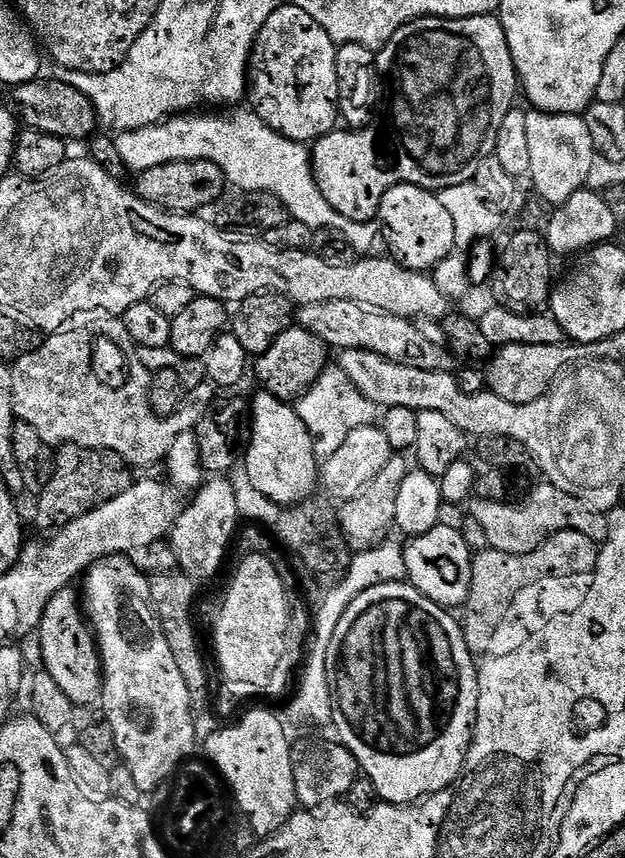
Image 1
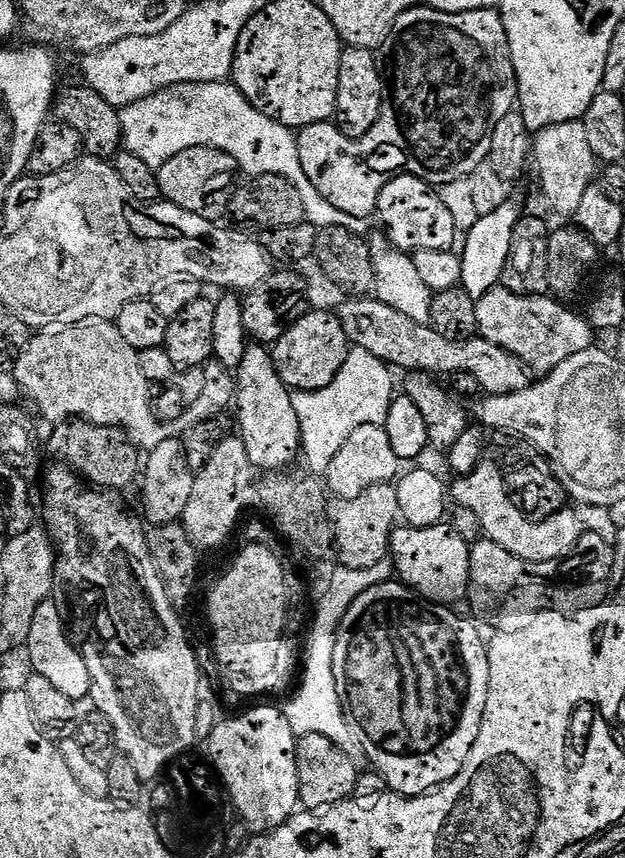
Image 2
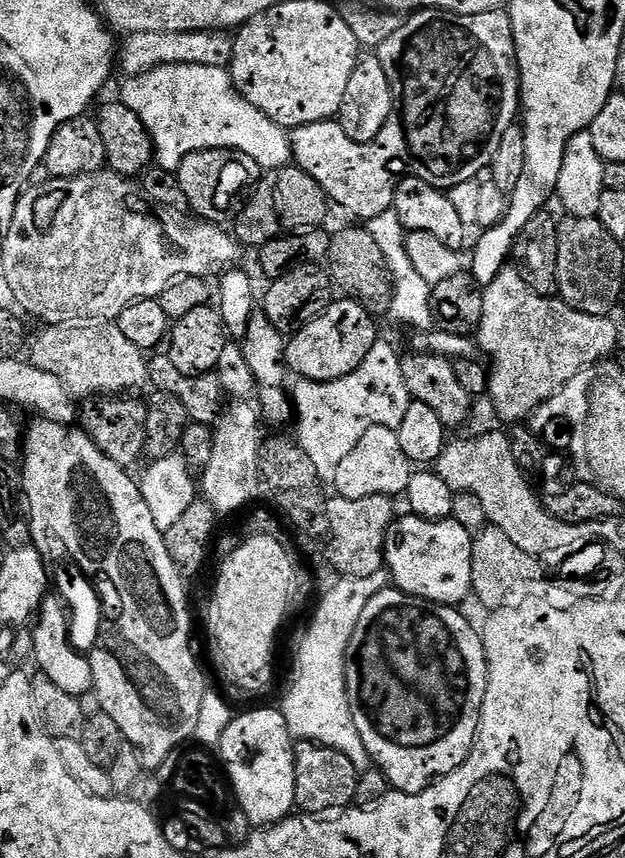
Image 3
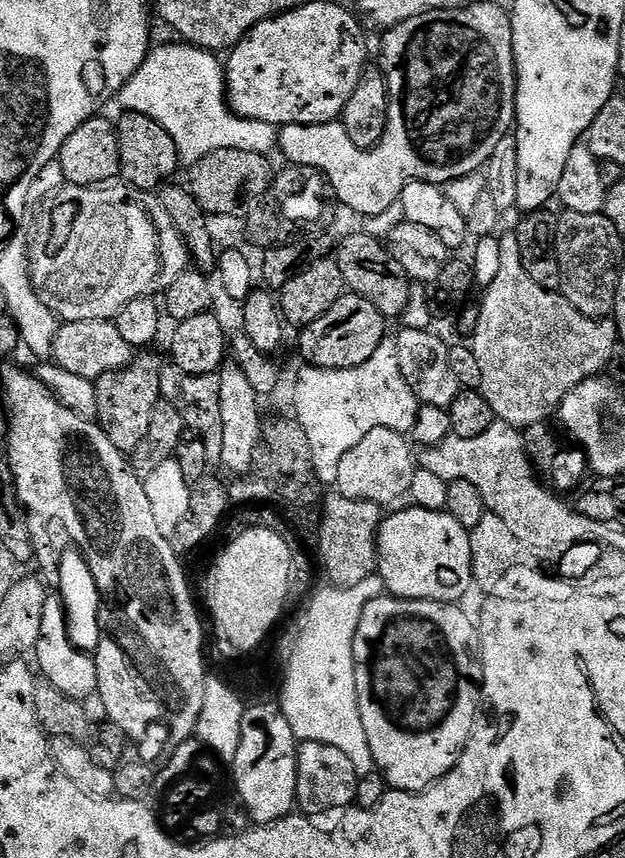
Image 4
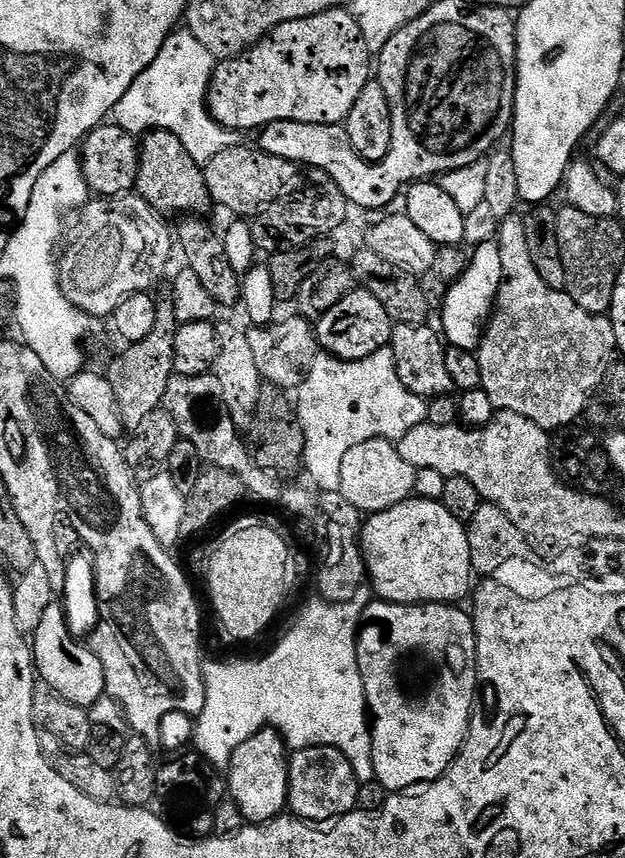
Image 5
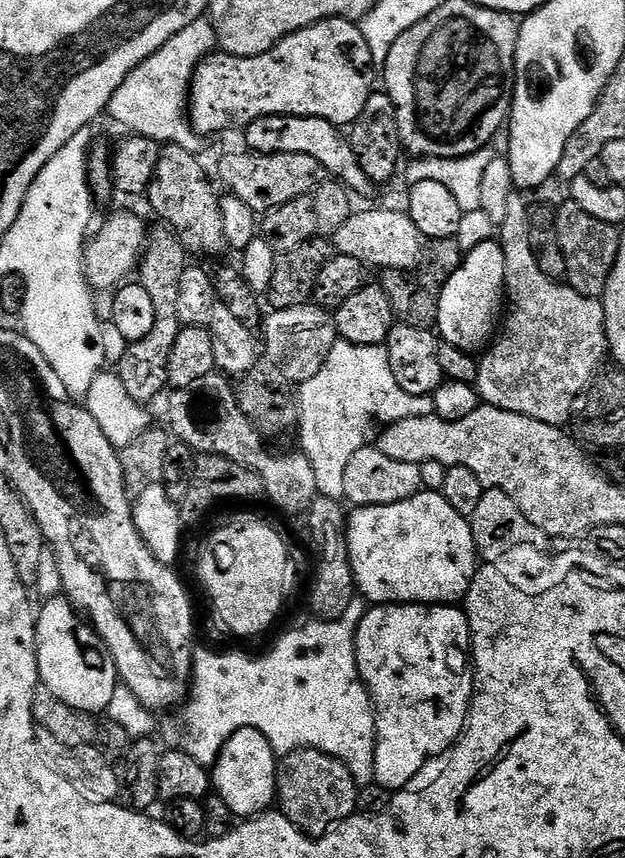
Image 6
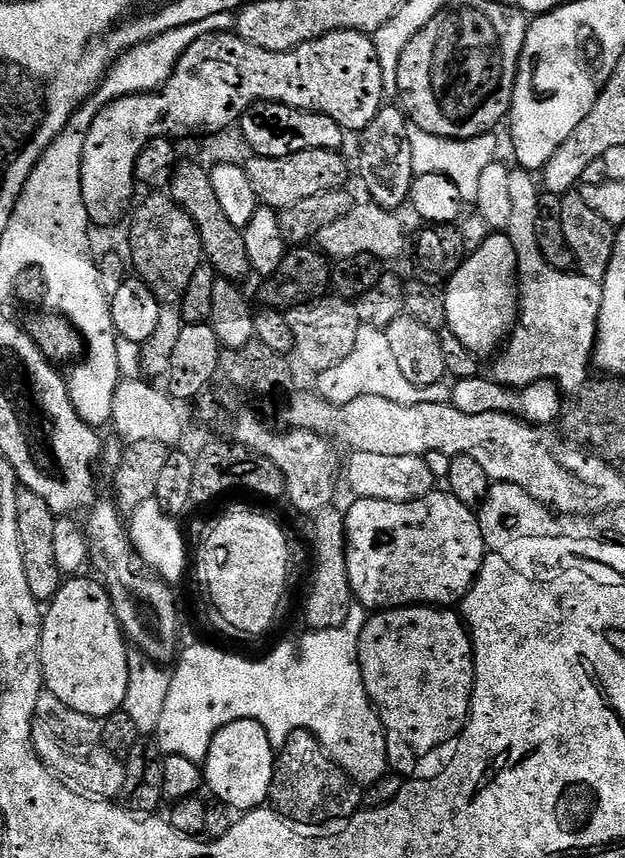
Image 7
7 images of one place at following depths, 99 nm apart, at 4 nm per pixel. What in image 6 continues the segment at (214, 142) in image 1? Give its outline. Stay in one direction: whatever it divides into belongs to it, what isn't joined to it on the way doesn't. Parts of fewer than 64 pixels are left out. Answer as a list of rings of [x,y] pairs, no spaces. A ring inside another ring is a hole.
[[[201,18],[190,22],[186,30],[174,34],[162,50],[150,54],[146,62],[138,65],[114,90],[108,103],[107,115],[113,116],[129,133],[139,134],[161,142],[181,144],[184,148],[195,149],[197,133],[192,131],[188,119],[192,76],[202,61],[217,51],[216,31],[211,19]]]

